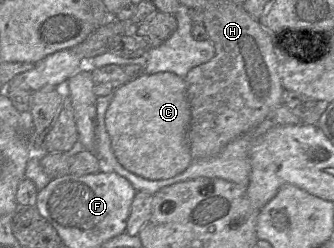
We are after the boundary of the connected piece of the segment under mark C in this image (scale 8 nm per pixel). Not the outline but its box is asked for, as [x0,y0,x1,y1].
[105,73,192,180]

